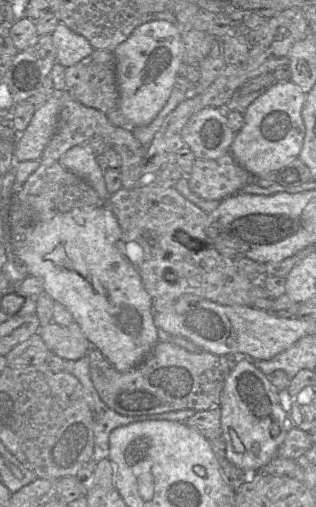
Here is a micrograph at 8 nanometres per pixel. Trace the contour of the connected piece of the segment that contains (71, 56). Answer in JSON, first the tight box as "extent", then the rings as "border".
{"extent":[51,23,94,68],"border":[[[58,23],[51,33],[56,48],[56,62],[68,68],[92,53],[94,48],[82,35],[75,33],[65,24]]]}

